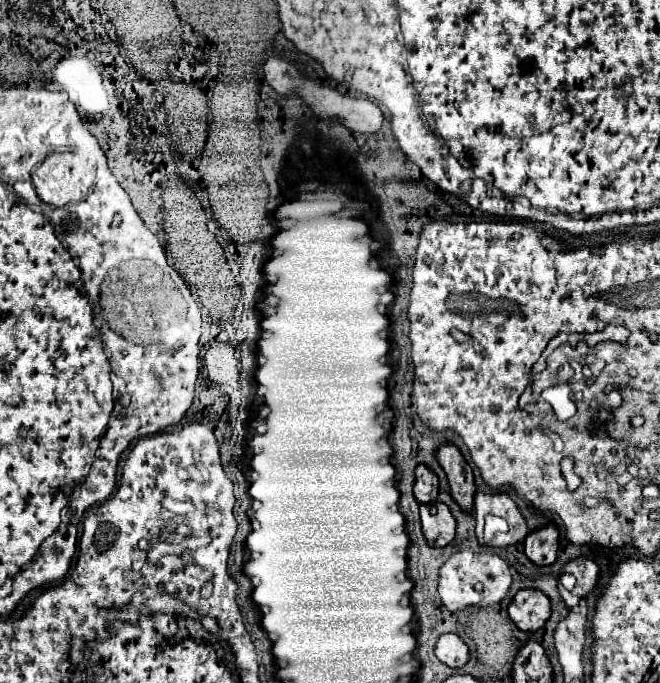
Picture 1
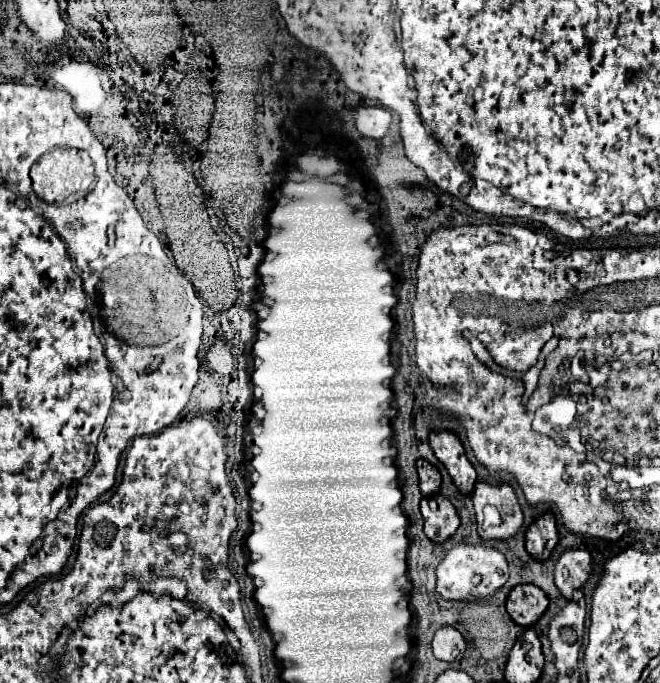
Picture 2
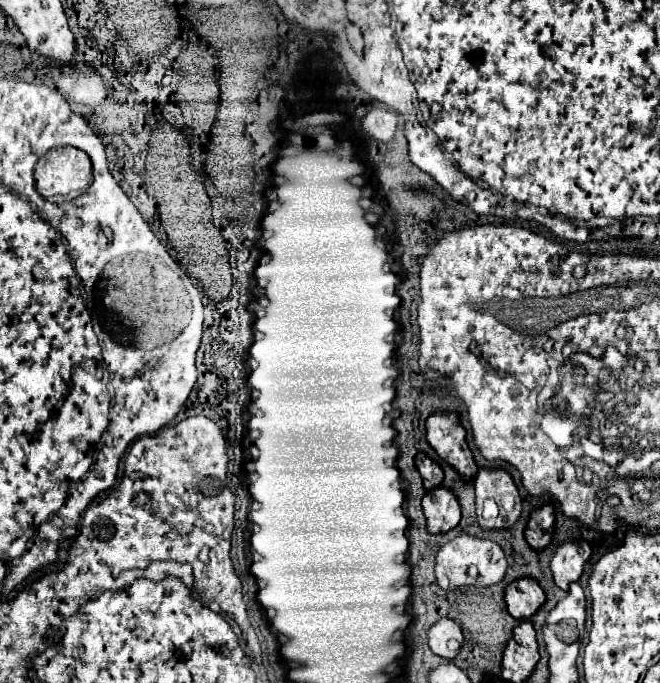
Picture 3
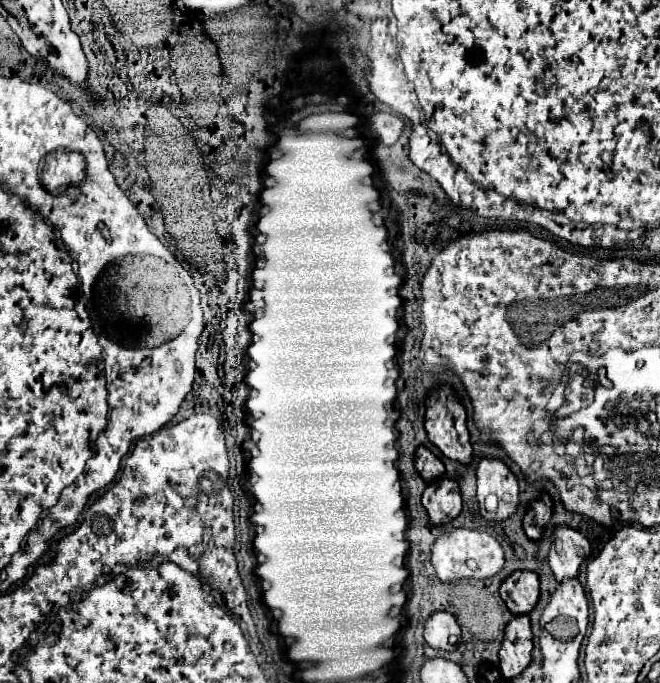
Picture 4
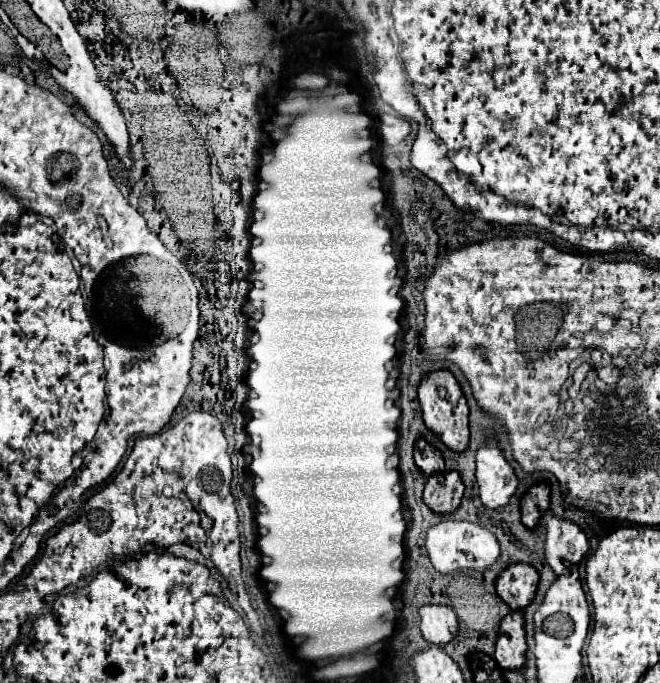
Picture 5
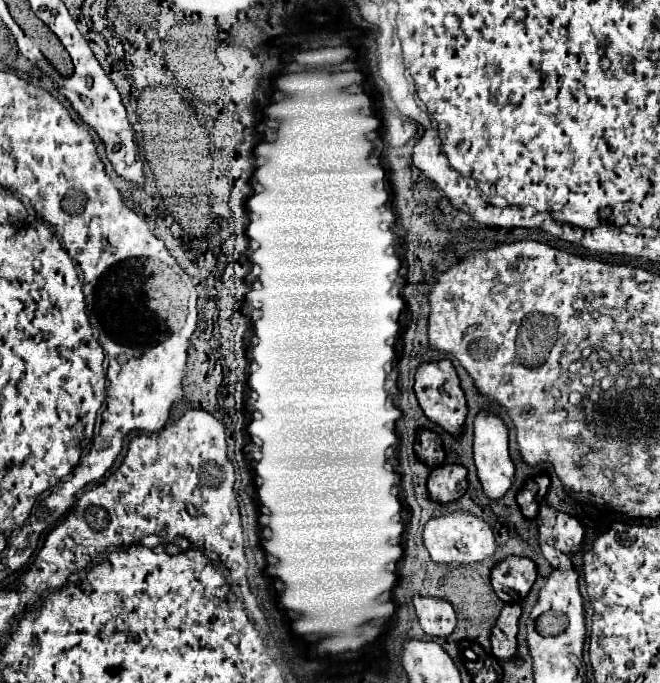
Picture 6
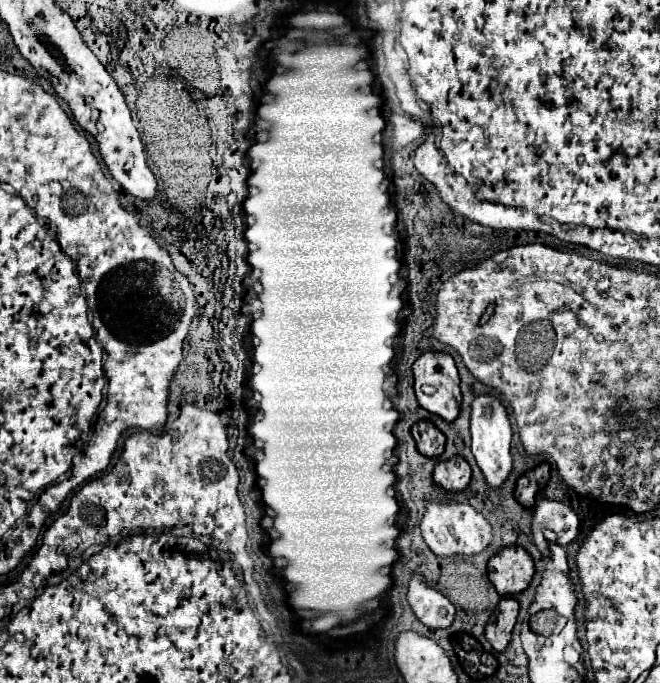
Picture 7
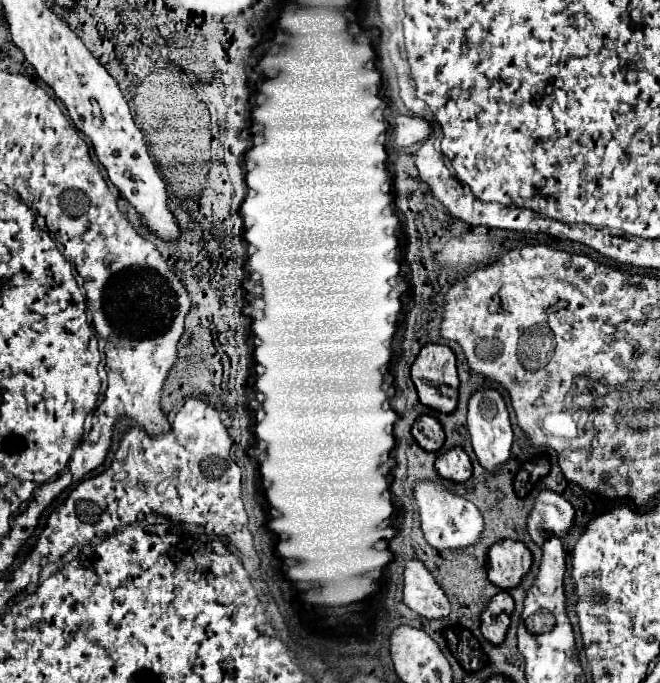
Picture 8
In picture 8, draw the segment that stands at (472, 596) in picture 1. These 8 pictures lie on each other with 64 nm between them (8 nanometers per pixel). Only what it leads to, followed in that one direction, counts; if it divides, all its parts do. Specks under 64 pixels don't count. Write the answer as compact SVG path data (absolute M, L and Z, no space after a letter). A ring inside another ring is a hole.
M418 480L414 484L412 496L418 504L422 532L430 546L434 546L438 550L454 550L454 548L464 548L464 546L476 544L480 540L480 532L484 528L482 514L464 496L456 494L454 490L442 486L440 482L434 482L434 480Z

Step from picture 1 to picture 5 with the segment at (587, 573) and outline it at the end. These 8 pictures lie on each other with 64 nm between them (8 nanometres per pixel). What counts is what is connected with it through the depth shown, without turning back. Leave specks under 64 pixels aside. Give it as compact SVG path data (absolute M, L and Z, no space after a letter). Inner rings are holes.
M546 510L540 518L540 522L546 526L546 558L548 564L556 574L568 572L562 560L568 560L572 564L578 564L582 556L588 552L588 540L586 534L570 520L554 516L550 510Z

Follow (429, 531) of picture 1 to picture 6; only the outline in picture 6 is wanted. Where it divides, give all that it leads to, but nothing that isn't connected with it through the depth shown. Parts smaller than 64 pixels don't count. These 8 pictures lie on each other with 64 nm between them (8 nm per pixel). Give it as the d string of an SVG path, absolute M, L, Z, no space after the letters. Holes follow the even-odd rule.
M440 464L432 468L428 478L430 498L436 502L452 502L464 496L468 488L468 470L462 464Z

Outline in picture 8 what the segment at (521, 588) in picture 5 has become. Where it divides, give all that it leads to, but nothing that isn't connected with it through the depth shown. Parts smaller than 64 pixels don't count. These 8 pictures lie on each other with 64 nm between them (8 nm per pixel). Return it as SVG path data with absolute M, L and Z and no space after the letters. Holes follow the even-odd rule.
M518 540L494 542L488 550L488 578L498 588L514 588L520 584L522 576L530 570L532 554Z

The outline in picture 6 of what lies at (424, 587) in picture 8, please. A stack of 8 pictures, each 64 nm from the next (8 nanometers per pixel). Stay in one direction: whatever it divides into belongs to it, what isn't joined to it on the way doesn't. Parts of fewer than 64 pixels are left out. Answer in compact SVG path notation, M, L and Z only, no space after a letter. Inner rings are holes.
M412 596L416 616L420 620L420 626L430 636L450 636L452 628L456 626L456 612L450 602L440 600L436 596Z

